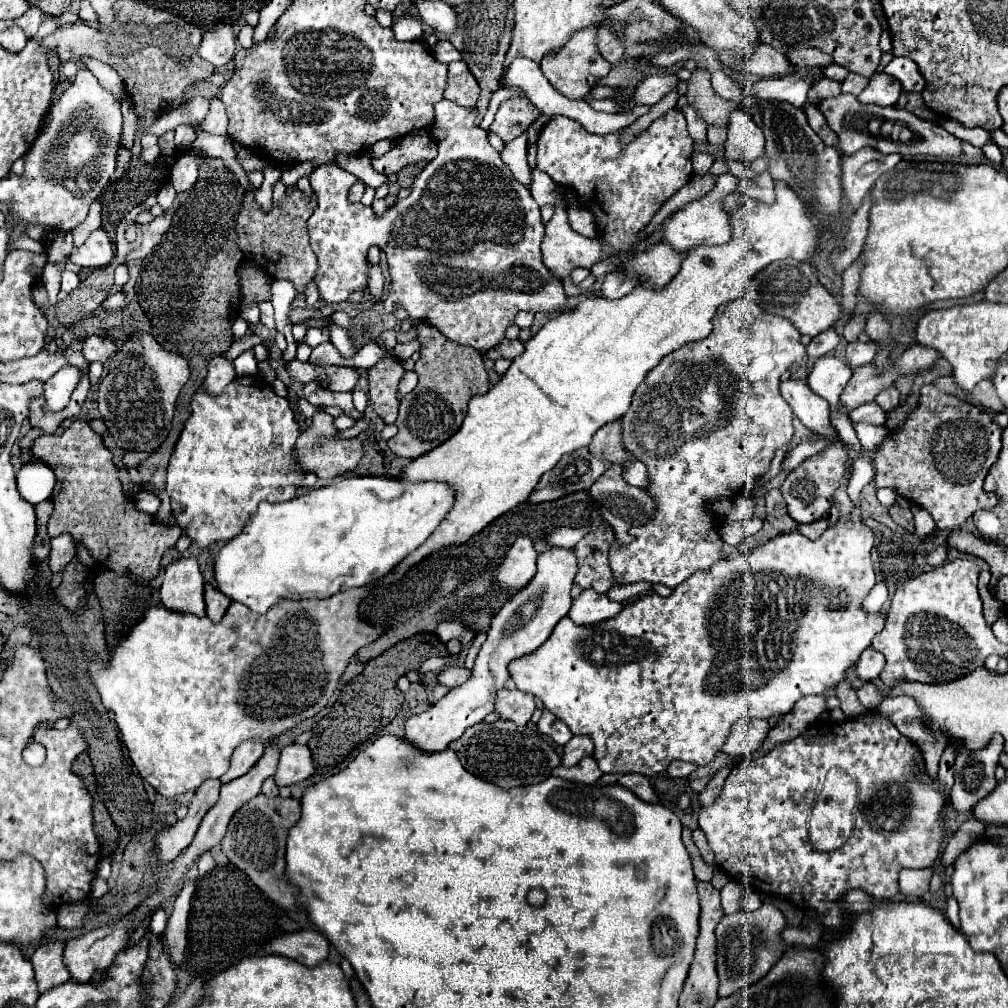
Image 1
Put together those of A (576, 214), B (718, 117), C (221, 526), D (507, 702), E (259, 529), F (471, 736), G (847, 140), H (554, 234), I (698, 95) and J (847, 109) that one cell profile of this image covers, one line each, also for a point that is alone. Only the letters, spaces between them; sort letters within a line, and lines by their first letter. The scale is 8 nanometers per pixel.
A
B I
C
D
E
F
G J
H

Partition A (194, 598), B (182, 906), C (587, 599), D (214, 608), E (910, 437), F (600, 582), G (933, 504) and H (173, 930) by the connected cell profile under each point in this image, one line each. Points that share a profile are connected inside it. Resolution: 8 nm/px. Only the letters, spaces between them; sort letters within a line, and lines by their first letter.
A
B H
C
D
E G
F

